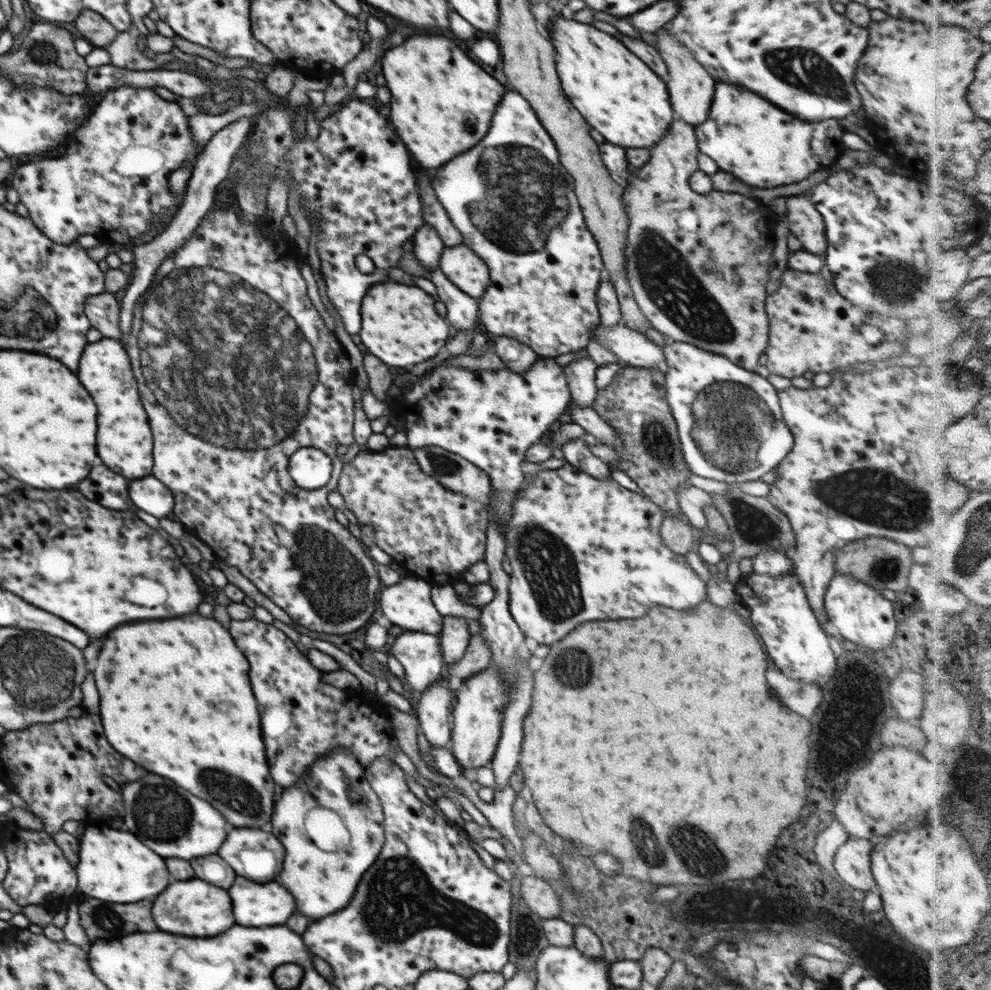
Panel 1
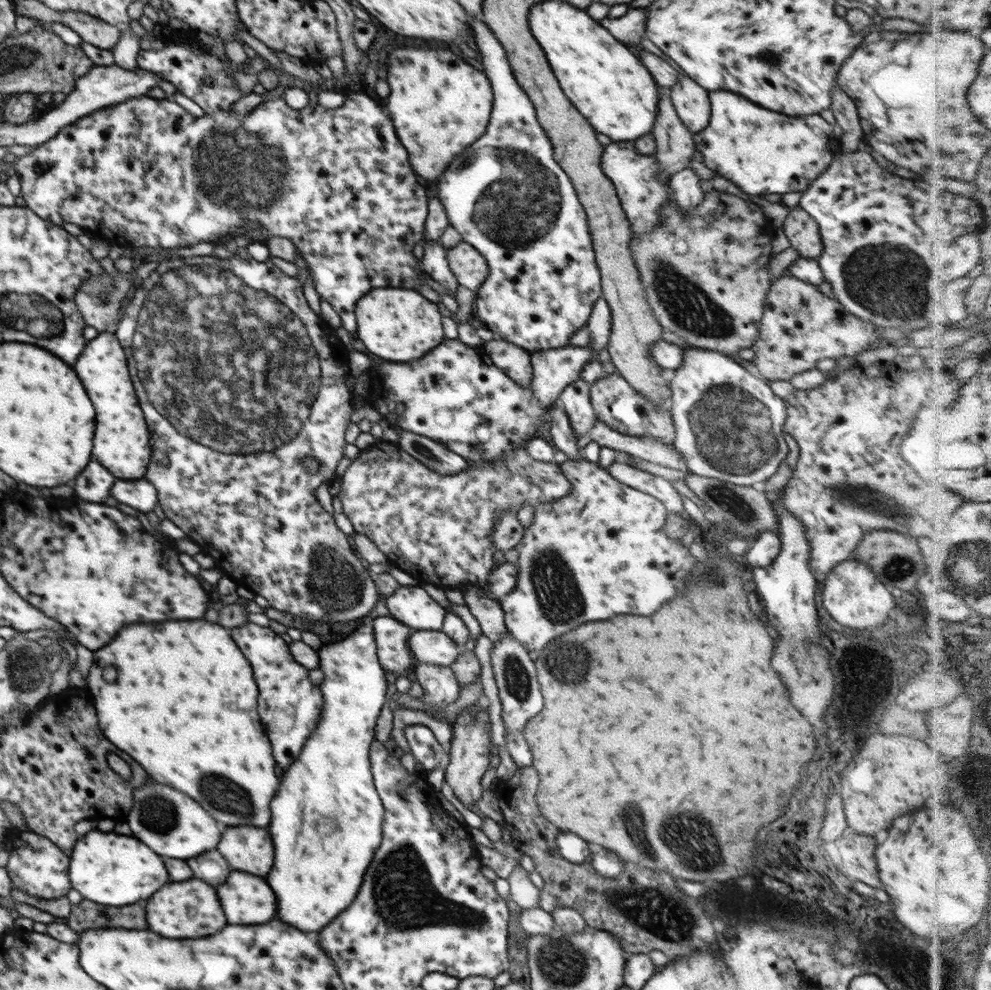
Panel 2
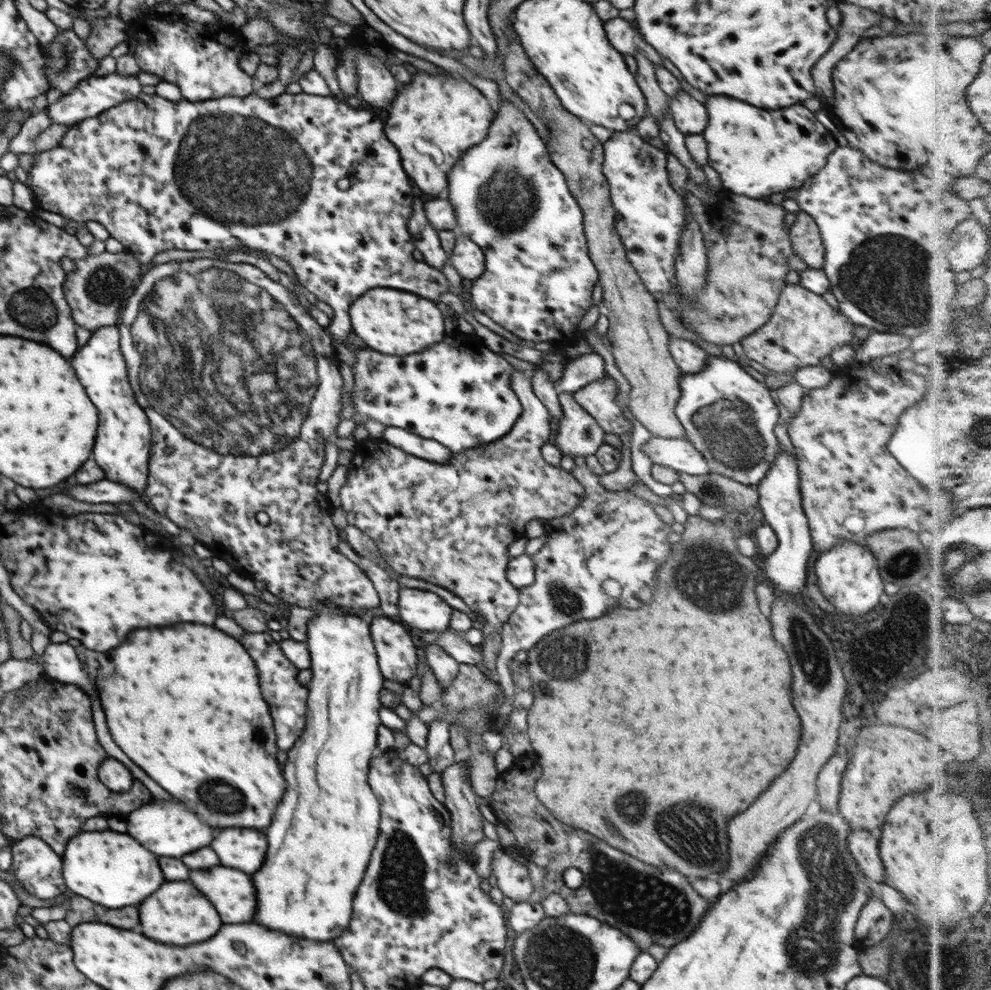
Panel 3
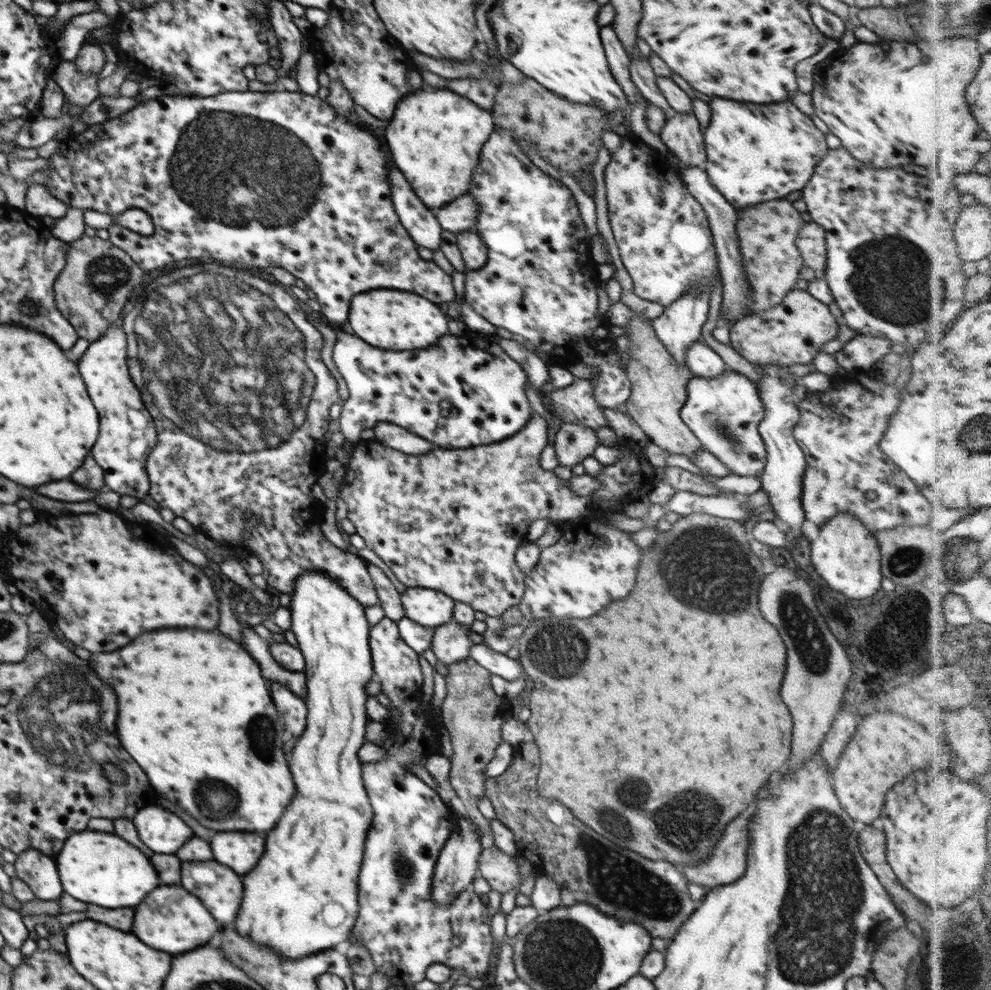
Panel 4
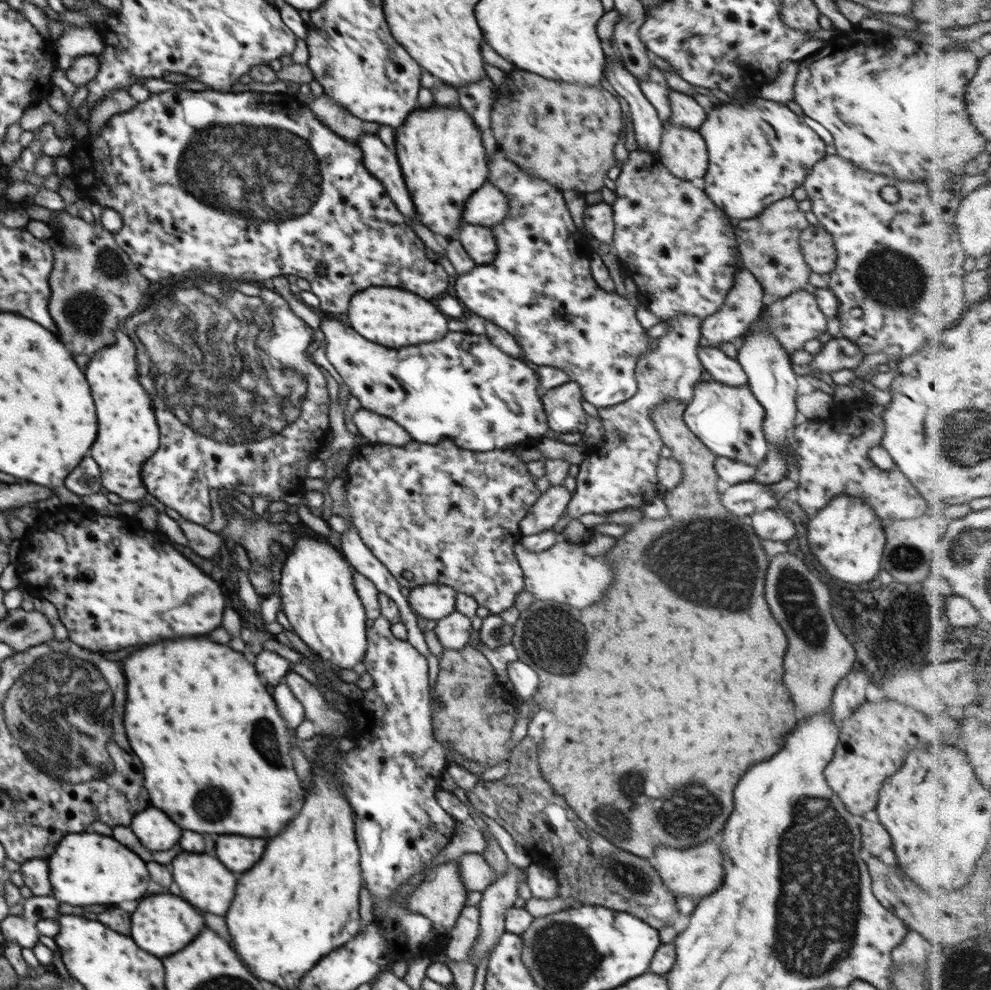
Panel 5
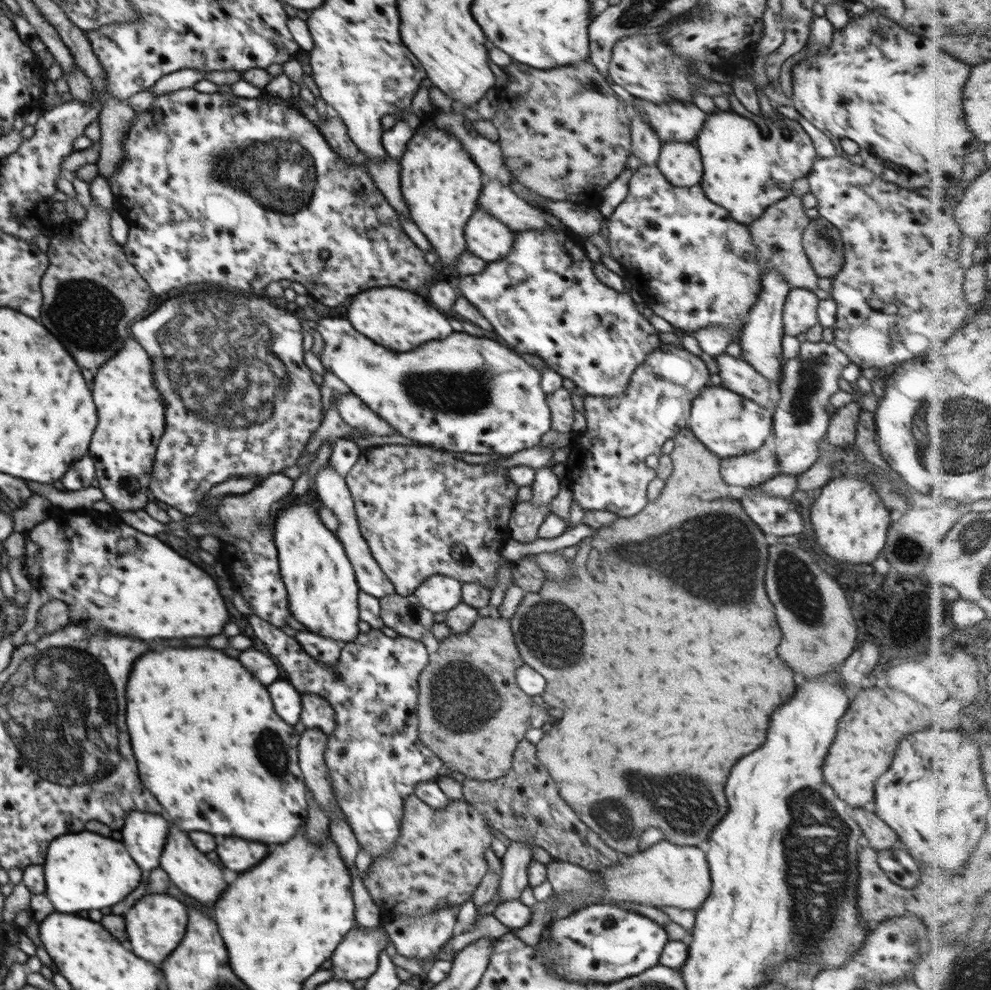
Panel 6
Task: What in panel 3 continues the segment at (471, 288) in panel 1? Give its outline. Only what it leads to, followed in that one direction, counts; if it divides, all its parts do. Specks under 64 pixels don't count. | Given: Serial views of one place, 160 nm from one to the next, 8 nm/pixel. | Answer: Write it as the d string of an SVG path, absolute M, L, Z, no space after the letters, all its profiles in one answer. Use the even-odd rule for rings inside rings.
M459 234L448 261L466 280L476 280L485 269L483 250L467 236Z

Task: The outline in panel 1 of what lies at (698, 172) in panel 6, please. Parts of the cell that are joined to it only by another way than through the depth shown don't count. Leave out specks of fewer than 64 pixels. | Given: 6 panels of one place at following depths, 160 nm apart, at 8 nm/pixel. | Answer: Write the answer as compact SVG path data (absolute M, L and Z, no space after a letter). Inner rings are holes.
M658 29L654 32L656 36L657 51L663 58L668 69L666 84L672 110L676 118L692 126L704 123L709 116L713 104L715 78L695 59L695 56L686 48L686 45L679 43L671 32L666 29Z

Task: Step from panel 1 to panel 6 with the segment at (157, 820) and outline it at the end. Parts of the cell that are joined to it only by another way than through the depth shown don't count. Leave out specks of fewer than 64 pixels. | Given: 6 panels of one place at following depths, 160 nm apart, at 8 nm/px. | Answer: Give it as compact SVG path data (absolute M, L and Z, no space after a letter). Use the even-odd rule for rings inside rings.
M133 810L125 818L121 830L124 846L146 874L160 862L169 835L169 823L168 817L155 812Z

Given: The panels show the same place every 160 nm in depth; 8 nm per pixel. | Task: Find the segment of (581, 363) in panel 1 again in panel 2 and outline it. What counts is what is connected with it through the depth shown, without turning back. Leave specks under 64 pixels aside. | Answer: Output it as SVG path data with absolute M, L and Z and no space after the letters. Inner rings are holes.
M584 379L569 384L558 397L557 404L568 415L571 427L577 438L589 434L592 425L598 420L590 398L591 384Z

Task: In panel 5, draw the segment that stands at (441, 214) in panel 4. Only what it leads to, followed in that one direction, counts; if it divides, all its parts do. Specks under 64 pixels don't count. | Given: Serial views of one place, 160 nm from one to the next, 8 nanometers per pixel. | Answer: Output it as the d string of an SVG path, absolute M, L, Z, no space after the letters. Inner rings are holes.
M487 181L465 202L462 222L492 228L508 218L509 210L507 196Z

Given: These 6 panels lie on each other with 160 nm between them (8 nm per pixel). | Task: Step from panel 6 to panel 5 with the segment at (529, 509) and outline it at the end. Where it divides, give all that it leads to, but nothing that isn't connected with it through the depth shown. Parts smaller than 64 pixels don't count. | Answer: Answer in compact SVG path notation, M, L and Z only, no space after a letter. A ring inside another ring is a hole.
M564 484L552 485L532 505L528 514L520 521L524 537L540 534L555 526L560 515L567 509L572 493Z

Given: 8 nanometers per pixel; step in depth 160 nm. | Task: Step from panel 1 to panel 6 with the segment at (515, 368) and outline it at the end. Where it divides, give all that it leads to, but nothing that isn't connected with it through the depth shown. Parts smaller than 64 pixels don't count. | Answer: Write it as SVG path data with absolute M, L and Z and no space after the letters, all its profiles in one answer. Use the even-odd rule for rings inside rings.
M386 444L378 447L371 447L371 448L362 448L358 457L358 460L356 461L356 464L349 470L349 473L345 476L346 484L348 485L349 491L351 492L351 498L354 501L355 504L355 511L357 516L357 521L359 522L359 529L361 530L362 536L364 537L364 540L367 542L367 545L369 546L369 549L371 550L372 556L376 559L376 563L378 564L378 567L384 574L386 574L386 578L390 580L390 583L392 586L394 586L394 590L396 594L399 596L409 596L409 595L415 595L415 591L426 581L426 579L430 578L430 576L435 575L442 575L442 576L448 576L450 578L454 578L455 580L458 580L460 583L474 583L478 584L486 589L488 591L492 591L494 587L496 587L496 575L498 574L498 569L500 568L500 565L504 565L504 563L509 562L510 567L513 566L513 563L510 563L510 561L506 560L502 556L502 547L504 544L506 544L507 540L510 540L511 536L511 530L509 527L510 517L513 511L513 508L516 505L516 494L518 494L518 486L514 483L512 483L512 480L508 479L506 476L507 468L501 467L498 463L495 464L494 462L492 464L473 464L465 462L464 460L460 458L456 458L454 454L450 453L450 451L444 451L441 449L433 449L433 447L429 447L426 445L402 445L402 444Z

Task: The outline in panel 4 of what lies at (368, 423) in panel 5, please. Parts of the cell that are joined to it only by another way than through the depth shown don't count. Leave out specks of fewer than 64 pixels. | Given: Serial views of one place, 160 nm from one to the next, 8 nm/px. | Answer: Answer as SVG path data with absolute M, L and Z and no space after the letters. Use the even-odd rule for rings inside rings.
M377 423L373 429L375 432L374 440L404 454L418 456L427 454L436 447L429 440L416 436L413 432L408 432L406 428L392 423Z

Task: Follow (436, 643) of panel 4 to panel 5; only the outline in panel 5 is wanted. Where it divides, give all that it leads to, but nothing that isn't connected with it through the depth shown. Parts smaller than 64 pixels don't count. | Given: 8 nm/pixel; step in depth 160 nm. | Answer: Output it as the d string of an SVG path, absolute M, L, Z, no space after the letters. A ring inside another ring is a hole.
M458 611L436 621L434 632L444 648L460 650L470 641L471 619Z

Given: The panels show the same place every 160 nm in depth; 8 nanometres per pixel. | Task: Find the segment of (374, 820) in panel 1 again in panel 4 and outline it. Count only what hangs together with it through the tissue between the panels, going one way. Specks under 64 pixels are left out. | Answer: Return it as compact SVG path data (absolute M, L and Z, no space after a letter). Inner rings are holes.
M306 570L298 577L298 581L294 583L294 591L290 595L290 611L292 618L292 626L290 632L296 635L298 646L305 658L305 669L303 673L307 678L307 694L305 704L307 711L307 725L304 732L300 735L299 740L292 744L291 752L288 753L289 769L293 776L296 786L296 796L293 796L290 808L286 808L284 816L278 820L278 824L268 832L266 836L266 852L262 854L262 858L258 860L256 868L252 872L248 872L242 882L244 886L248 886L244 890L244 904L240 906L238 918L236 918L236 930L239 935L250 936L255 943L263 947L270 947L277 955L282 958L298 960L302 957L313 955L315 952L334 949L336 944L350 940L353 934L353 926L357 921L359 911L358 891L359 891L359 872L362 866L364 849L368 829L371 827L374 811L362 780L362 765L358 759L358 750L364 746L366 740L366 727L370 718L366 709L366 684L374 678L371 648L369 645L370 624L366 621L364 607L359 604L348 592L346 588L334 581L334 578L326 573L320 573L320 570Z

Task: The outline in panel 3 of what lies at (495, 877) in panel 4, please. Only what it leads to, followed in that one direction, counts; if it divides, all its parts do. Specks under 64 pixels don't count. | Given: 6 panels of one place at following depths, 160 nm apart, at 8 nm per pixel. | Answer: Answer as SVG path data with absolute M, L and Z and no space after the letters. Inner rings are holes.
M497 849L492 854L491 870L503 896L508 896L516 903L530 900L534 888L526 865L518 863L504 849Z

